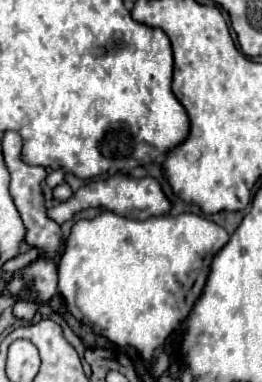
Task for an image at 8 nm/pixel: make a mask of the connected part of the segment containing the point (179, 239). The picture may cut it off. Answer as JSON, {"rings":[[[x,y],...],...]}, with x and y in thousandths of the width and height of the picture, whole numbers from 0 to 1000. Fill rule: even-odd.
{"rings":[[[389,552],[359,573],[305,573],[275,589],[221,694],[221,757],[244,772],[267,819],[298,840],[321,840],[359,861],[359,872],[412,882],[458,908],[511,908],[557,950],[580,950],[588,914],[611,908],[626,882],[687,856],[725,825],[748,783],[763,777],[748,767],[794,720],[802,683],[870,636],[870,626],[878,615],[840,589],[748,558],[511,579],[427,552]]]}

